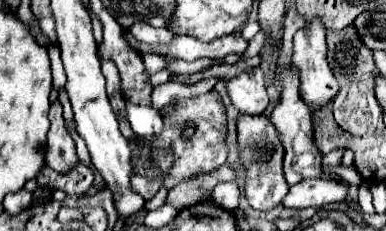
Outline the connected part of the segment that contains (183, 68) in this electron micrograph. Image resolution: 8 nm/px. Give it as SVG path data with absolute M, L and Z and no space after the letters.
M166 57L166 61L170 61L172 65L168 67L172 73L178 73L178 75L190 75L190 73L198 73L214 63L222 63L222 61L212 61L212 59L198 59L198 61L192 61L192 63L186 63L186 61L180 61L180 59L172 59L172 57Z

